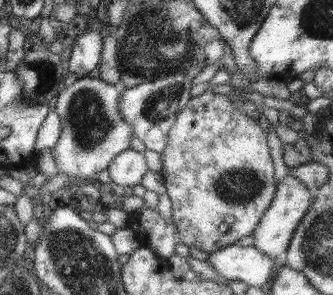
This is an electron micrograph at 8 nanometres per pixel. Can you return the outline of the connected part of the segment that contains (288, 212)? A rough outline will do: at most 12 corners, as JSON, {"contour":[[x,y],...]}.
{"contour":[[286,175],[253,231],[253,247],[281,262],[313,196]]}

